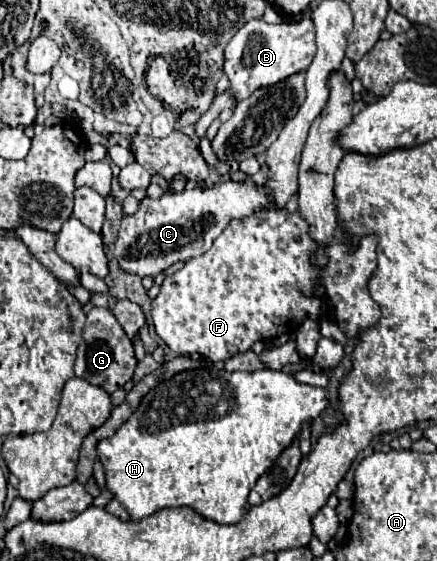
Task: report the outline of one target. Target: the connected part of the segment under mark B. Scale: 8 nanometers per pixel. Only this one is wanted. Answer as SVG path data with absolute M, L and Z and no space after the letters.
M304 17L296 23L278 23L270 25L262 19L248 21L226 45L224 49L224 73L230 81L230 87L224 91L236 103L248 99L256 89L276 85L278 81L306 71L316 53L314 23L310 17Z

